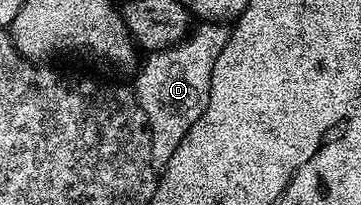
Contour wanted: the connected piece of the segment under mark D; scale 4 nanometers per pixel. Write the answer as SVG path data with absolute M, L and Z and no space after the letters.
M204 21L182 42L161 51L153 51L144 64L139 64L134 90L148 118L152 134L152 162L163 165L174 157L182 137L190 133L190 125L202 117L210 101L210 77L214 73L214 61L226 45L229 28L220 21Z

